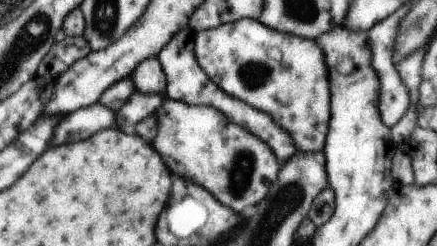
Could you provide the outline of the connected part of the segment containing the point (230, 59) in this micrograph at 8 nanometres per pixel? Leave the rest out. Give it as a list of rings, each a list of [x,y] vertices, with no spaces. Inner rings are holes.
[[[242,18],[198,32],[196,58],[209,79],[226,94],[269,114],[286,128],[298,152],[323,151],[330,120],[330,90],[328,68],[316,41],[271,29],[258,19]]]

